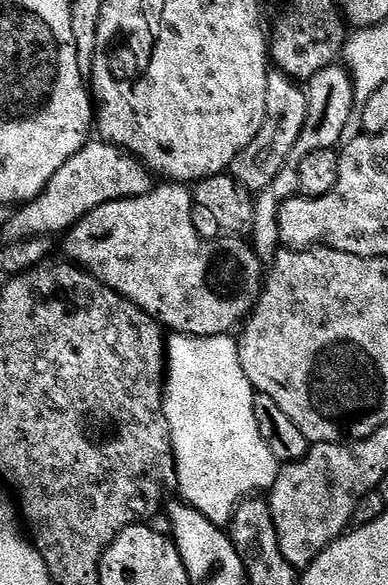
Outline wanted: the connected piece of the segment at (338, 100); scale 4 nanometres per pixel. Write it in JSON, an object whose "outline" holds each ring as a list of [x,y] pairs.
{"outline":[[[333,66],[314,74],[314,78],[307,81],[308,109],[306,110],[306,126],[302,126],[302,134],[298,134],[298,142],[294,142],[294,150],[290,150],[290,158],[282,166],[278,178],[266,186],[256,197],[254,206],[254,226],[250,233],[250,243],[263,262],[275,260],[282,245],[278,234],[278,214],[280,207],[293,196],[297,195],[296,179],[298,166],[302,166],[302,158],[314,150],[336,148],[344,140],[344,131],[348,124],[353,123],[354,109],[357,107],[356,91],[352,85],[352,78],[344,66]]]}

